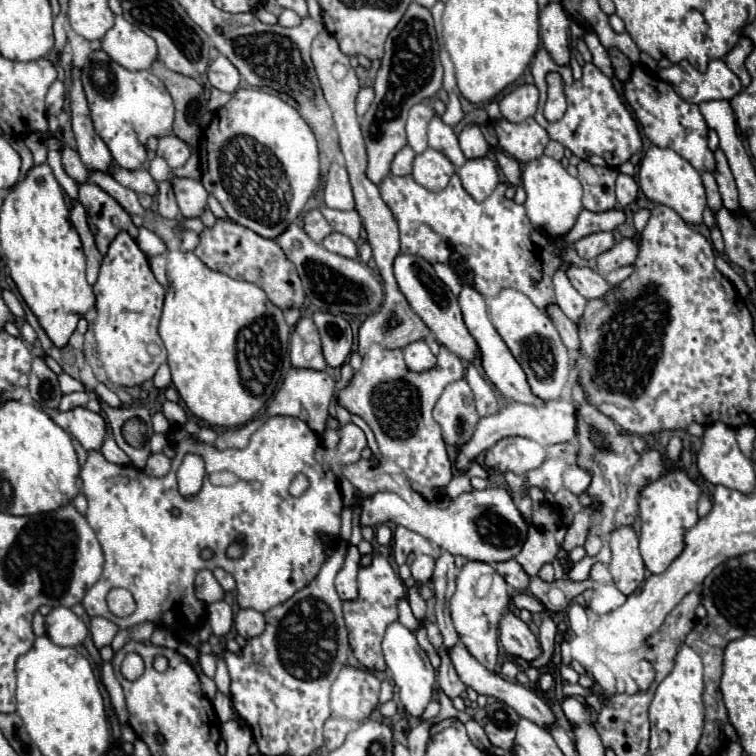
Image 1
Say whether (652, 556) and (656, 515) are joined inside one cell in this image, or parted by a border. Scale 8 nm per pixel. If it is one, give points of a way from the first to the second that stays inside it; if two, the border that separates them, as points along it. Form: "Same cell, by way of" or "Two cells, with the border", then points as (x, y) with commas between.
Same cell, by way of (660, 536)

